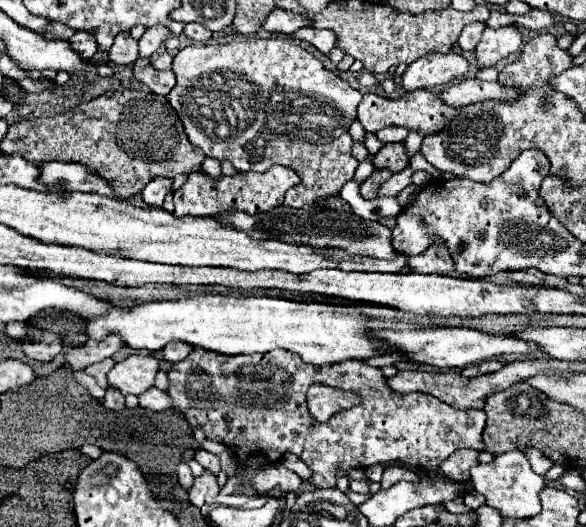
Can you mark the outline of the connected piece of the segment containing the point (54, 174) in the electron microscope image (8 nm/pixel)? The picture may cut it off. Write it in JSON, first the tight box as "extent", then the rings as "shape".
{"extent":[40,161,114,197],"shape":[[[50,161],[40,165],[40,183],[44,185],[60,185],[68,191],[96,191],[100,195],[114,197],[110,185],[96,173],[90,173],[88,167],[80,167],[80,163],[60,163]]]}

